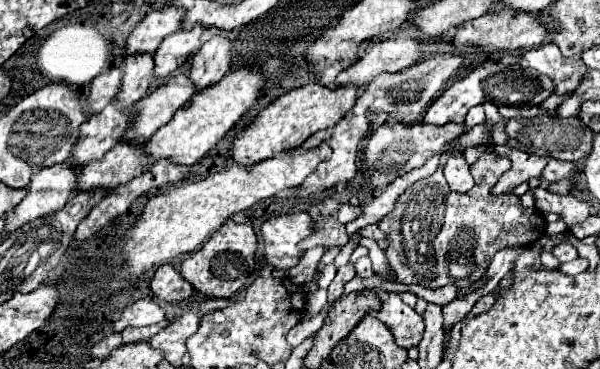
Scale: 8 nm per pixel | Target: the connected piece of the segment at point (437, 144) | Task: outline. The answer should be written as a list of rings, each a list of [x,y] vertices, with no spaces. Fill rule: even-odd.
[[[373,114],[371,118],[371,134],[367,138],[365,144],[365,164],[367,164],[367,176],[369,176],[369,184],[373,190],[391,184],[397,176],[421,168],[431,156],[435,156],[443,144],[455,140],[455,136],[461,136],[465,132],[465,124],[443,124],[443,126],[435,126],[435,124],[409,124],[403,126],[401,122],[389,118],[387,114]]]

